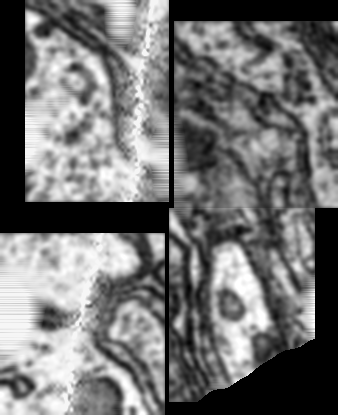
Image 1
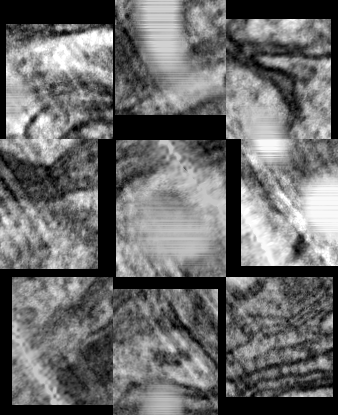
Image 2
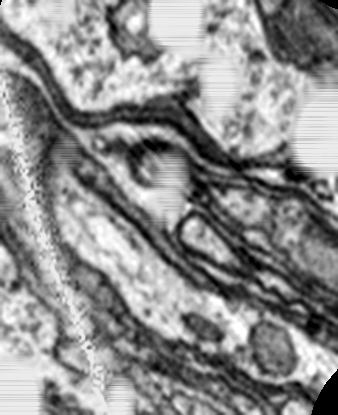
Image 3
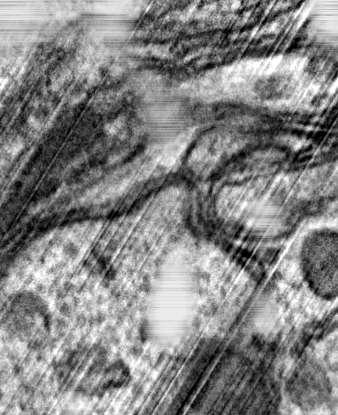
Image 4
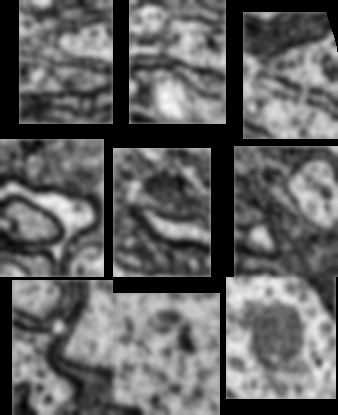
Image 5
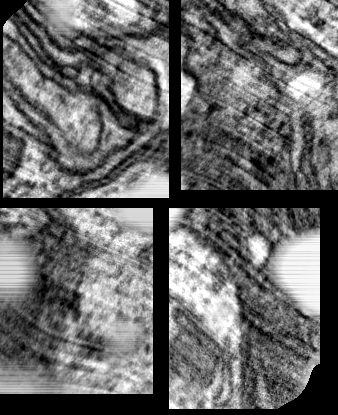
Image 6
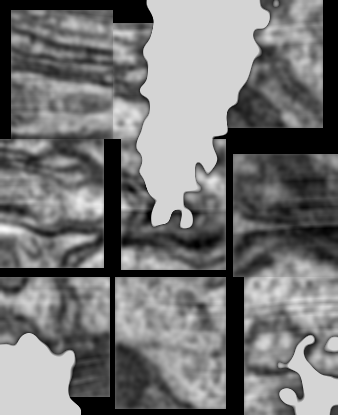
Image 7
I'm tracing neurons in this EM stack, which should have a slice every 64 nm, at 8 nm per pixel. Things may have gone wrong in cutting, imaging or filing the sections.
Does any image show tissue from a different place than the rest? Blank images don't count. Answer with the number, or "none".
none

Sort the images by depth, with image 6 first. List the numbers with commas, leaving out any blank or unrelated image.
6, 5, 1, 4, 2, 7, 3

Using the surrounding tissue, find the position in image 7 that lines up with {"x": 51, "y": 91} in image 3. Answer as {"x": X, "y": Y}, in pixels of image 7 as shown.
{"x": 328, "y": 259}

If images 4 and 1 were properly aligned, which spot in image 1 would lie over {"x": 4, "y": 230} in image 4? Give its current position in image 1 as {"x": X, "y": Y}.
{"x": 103, "y": 28}

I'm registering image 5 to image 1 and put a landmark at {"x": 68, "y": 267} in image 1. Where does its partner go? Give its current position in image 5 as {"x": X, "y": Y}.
{"x": 100, "y": 342}

